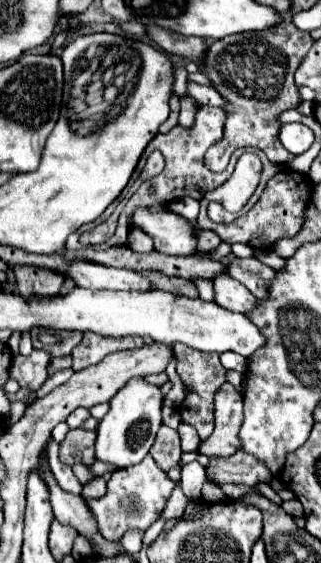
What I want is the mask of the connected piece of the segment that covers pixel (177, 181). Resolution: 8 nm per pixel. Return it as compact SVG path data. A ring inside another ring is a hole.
M203 105L203 107L199 107L199 111L197 111L197 115L195 115L195 125L191 125L191 129L181 129L181 125L175 125L169 133L157 133L157 135L153 137L153 141L147 145L147 151L159 149L159 151L163 153L163 157L165 157L165 169L163 169L157 177L153 177L151 183L145 181L145 183L139 187L139 191L129 199L129 203L125 205L125 209L123 209L123 213L121 213L121 217L119 217L119 225L117 225L115 235L113 235L107 243L103 243L101 249L109 249L109 247L115 247L115 245L125 245L125 243L127 243L127 233L129 233L129 227L131 227L131 225L129 225L129 217L131 217L131 213L133 213L133 209L135 209L137 205L147 205L147 207L151 207L151 205L167 205L167 203L171 203L171 201L175 201L175 199L179 199L179 197L203 199L205 193L217 189L221 183L225 183L225 181L231 177L237 160L243 153L247 153L247 151L253 151L253 153L258 155L259 159L263 161L261 180L255 190L261 195L261 191L265 189L267 181L269 181L275 173L279 173L279 171L285 169L283 165L271 163L263 151L259 151L259 149L247 149L247 147L245 147L245 149L237 149L237 151L231 155L229 167L227 167L223 173L211 173L211 171L205 167L205 163L203 163L205 151L207 151L211 145L215 145L217 141L223 139L223 121L225 121L225 119L227 119L227 113L225 113L221 107L207 107L207 105ZM149 187L155 187L155 193L153 193L153 195L147 195L147 189L149 189Z

